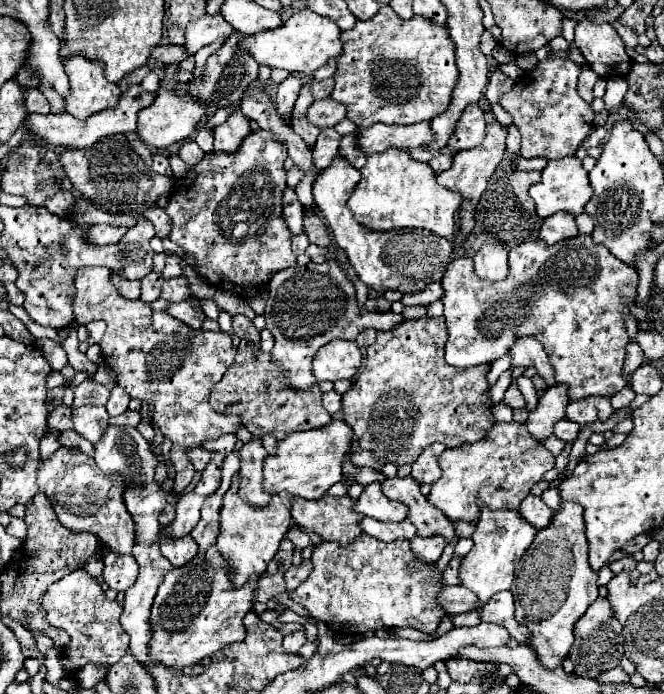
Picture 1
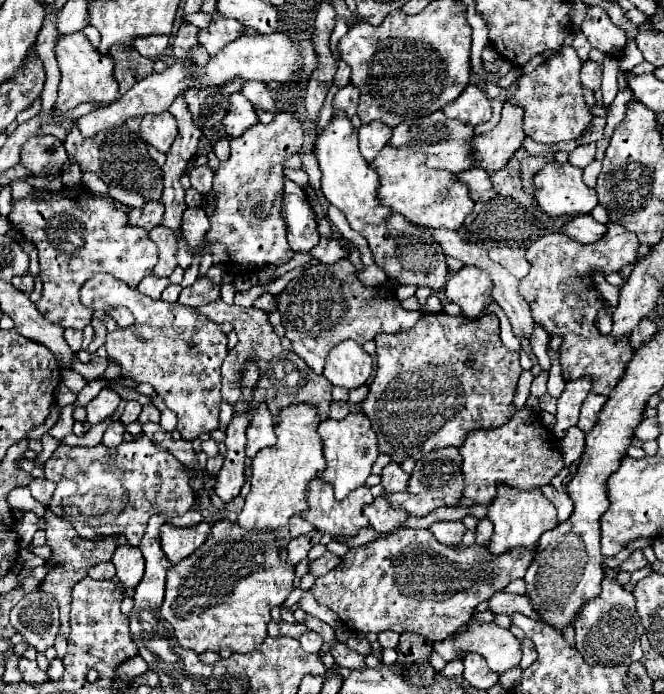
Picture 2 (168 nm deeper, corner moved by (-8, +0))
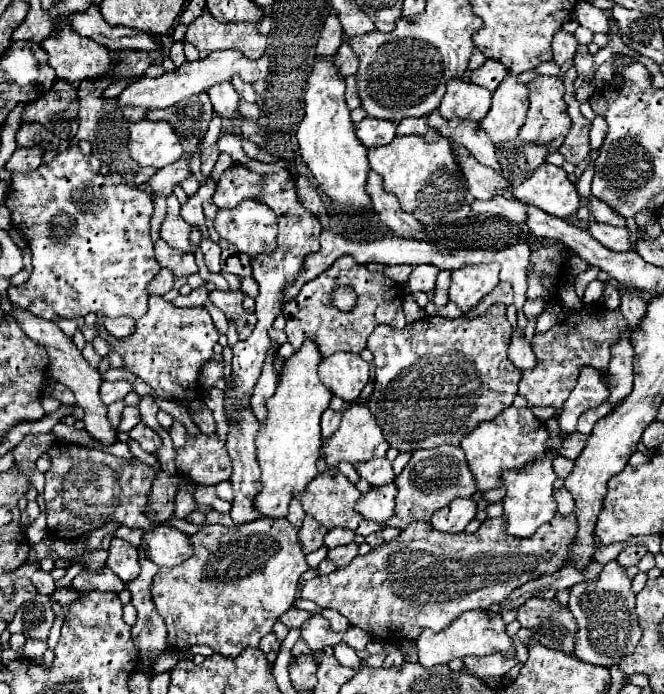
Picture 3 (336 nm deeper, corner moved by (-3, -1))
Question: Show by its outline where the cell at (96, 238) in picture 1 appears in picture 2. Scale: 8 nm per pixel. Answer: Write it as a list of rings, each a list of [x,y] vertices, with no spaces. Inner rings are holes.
[[[148,200],[148,202],[144,204],[144,208],[134,208],[134,210],[128,214],[128,220],[130,220],[132,226],[144,228],[144,230],[150,232],[156,224],[160,224],[162,214],[164,214],[164,206],[162,206],[158,200]]]

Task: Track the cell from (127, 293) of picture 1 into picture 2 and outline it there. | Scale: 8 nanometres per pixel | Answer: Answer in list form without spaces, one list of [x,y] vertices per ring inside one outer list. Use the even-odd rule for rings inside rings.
[[[146,276],[140,284],[138,284],[138,290],[150,298],[160,298],[162,290],[168,286],[168,278],[158,278],[158,276]]]

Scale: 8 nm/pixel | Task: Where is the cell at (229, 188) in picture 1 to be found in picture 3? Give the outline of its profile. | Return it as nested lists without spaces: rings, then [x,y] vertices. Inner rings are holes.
[[[241,201],[235,209],[219,211],[215,217],[217,233],[251,257],[273,253],[277,237],[275,213],[257,201]]]

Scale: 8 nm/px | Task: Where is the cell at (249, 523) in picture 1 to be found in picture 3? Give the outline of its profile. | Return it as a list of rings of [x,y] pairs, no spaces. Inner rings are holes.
[[[305,339],[301,349],[295,351],[289,359],[283,363],[283,371],[279,373],[277,381],[277,391],[275,395],[267,401],[267,421],[265,429],[259,429],[255,437],[255,449],[257,449],[257,461],[261,467],[261,485],[263,491],[255,497],[255,507],[265,515],[265,517],[285,517],[289,501],[293,499],[293,491],[303,491],[307,483],[319,473],[317,471],[317,459],[321,457],[321,429],[319,429],[319,419],[325,409],[329,409],[333,391],[325,387],[319,381],[319,363],[321,363],[321,351],[317,349],[315,341]]]

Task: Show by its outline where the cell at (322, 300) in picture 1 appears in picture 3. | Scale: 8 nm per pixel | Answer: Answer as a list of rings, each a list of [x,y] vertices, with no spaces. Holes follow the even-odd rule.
[[[345,255],[339,257],[331,269],[315,277],[313,281],[305,283],[299,291],[299,295],[283,305],[283,315],[287,319],[285,333],[289,337],[289,343],[297,351],[305,339],[313,339],[323,353],[323,357],[329,357],[337,351],[349,351],[349,353],[361,353],[367,347],[367,339],[373,333],[377,325],[391,325],[395,329],[401,329],[405,325],[403,315],[403,285],[395,283],[393,279],[385,277],[383,273],[371,273],[365,265],[359,265],[353,261],[353,257]],[[337,287],[353,287],[357,293],[357,305],[349,313],[341,313],[333,307],[331,295]]]

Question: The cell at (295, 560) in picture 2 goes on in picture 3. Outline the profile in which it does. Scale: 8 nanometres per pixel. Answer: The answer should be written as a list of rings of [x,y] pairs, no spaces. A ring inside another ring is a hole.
[[[305,515],[303,519],[303,525],[299,529],[299,539],[303,543],[303,551],[305,553],[311,553],[311,551],[317,551],[321,545],[323,545],[323,537],[325,537],[327,529],[317,523],[313,517]]]

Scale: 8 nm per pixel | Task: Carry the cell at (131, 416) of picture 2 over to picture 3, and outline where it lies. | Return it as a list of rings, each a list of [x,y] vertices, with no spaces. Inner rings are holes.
[[[125,407],[123,415],[121,415],[121,423],[117,425],[117,431],[119,431],[119,433],[129,433],[139,421],[141,421],[139,409],[137,409],[137,407]]]

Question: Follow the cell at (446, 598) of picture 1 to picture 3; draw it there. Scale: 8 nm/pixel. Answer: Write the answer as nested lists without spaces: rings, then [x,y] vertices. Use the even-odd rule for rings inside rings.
[[[529,599],[517,609],[517,621],[521,627],[533,631],[533,641],[575,655],[577,621],[569,607],[557,599]]]

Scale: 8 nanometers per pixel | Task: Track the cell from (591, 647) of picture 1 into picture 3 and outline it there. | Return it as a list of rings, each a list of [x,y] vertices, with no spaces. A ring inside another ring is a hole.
[[[609,561],[603,571],[589,581],[571,587],[569,609],[577,619],[577,659],[593,665],[619,665],[625,655],[631,655],[639,641],[639,619],[635,613],[635,593],[631,591],[631,579],[617,561]]]

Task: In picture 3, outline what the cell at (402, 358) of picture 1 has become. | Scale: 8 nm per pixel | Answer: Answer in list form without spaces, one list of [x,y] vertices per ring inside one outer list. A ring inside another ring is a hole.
[[[491,305],[475,319],[443,319],[425,317],[409,323],[403,329],[379,325],[367,343],[367,349],[375,355],[375,391],[367,403],[377,423],[381,425],[391,447],[405,451],[431,449],[443,443],[459,445],[479,423],[493,421],[503,409],[511,407],[517,395],[517,383],[521,371],[507,359],[507,347],[511,339],[511,323],[505,317],[505,305]]]

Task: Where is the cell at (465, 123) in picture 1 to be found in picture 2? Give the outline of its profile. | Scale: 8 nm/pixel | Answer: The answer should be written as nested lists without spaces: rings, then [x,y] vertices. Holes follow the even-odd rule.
[[[474,84],[466,86],[466,92],[454,100],[454,104],[448,104],[444,108],[444,114],[452,120],[460,120],[470,126],[478,126],[490,120],[490,100],[486,92]]]

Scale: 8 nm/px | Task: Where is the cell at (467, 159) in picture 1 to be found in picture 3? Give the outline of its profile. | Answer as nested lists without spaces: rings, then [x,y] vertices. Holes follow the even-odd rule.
[[[507,75],[505,81],[493,91],[493,103],[487,117],[481,121],[481,127],[491,137],[493,143],[501,143],[517,137],[517,131],[525,123],[525,113],[529,105],[529,89],[519,83],[513,75]]]

